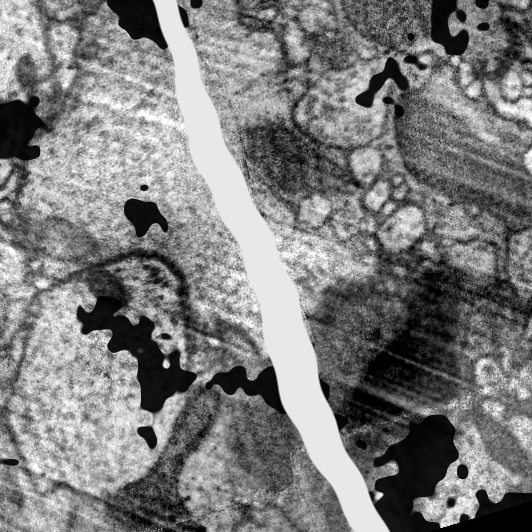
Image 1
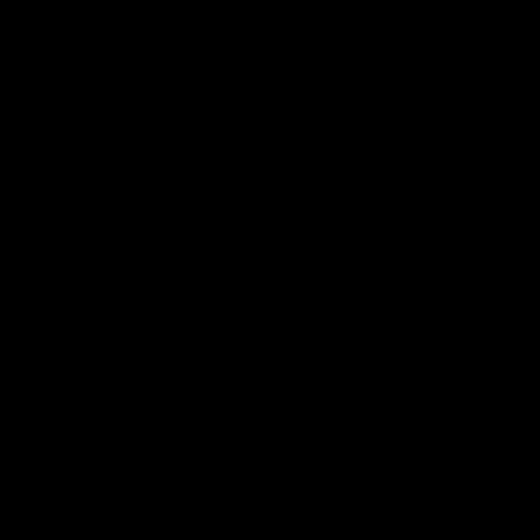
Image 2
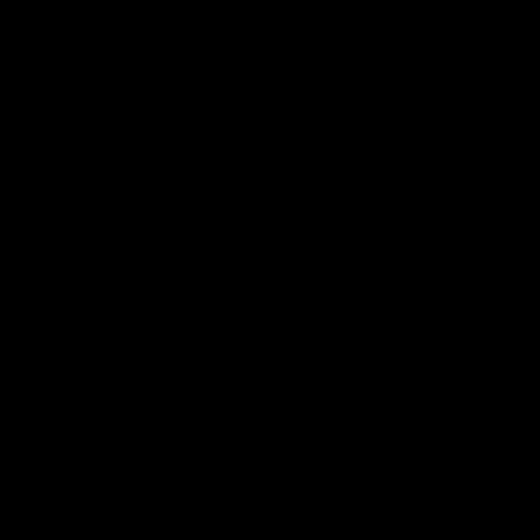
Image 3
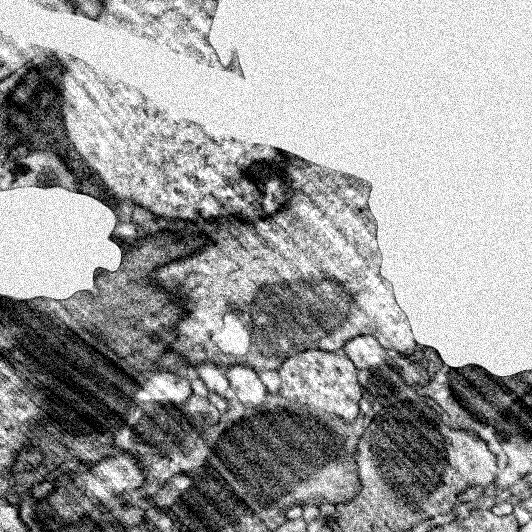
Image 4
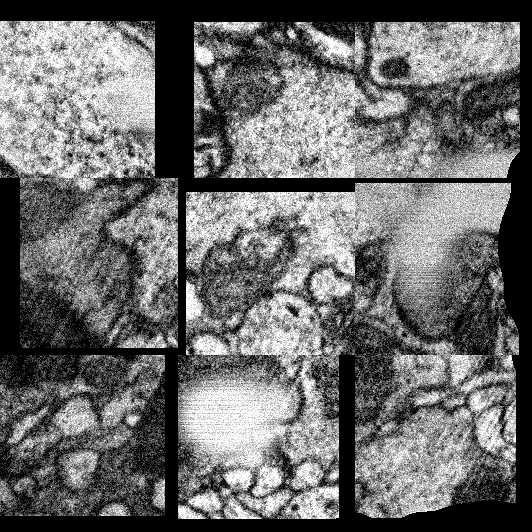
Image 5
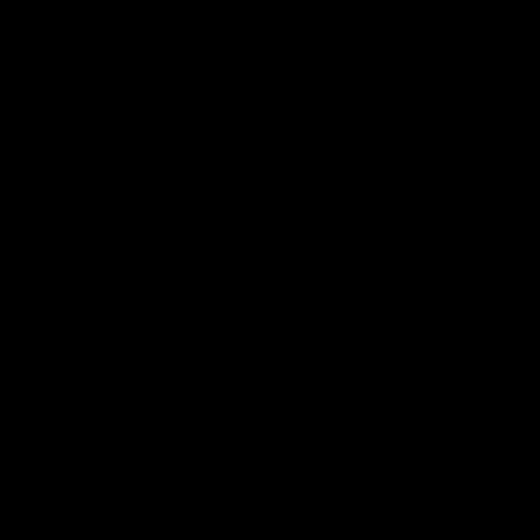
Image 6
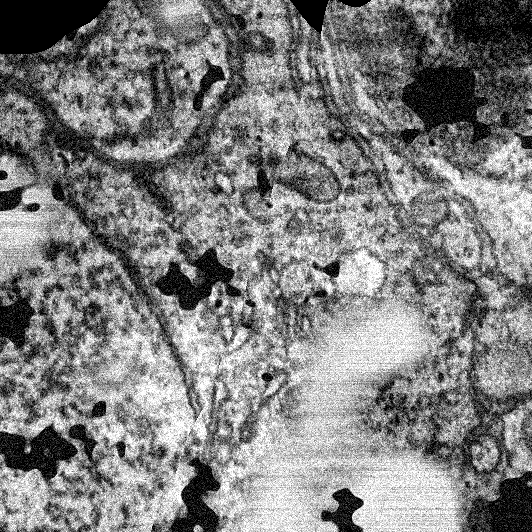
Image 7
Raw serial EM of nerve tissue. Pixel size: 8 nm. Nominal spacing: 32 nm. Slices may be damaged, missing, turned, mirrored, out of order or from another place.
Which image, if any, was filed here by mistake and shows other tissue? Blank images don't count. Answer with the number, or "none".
7

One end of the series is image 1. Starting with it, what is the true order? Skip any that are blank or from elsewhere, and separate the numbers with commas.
1, 5, 4

